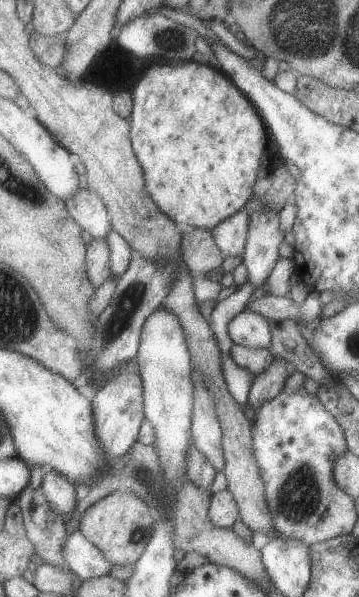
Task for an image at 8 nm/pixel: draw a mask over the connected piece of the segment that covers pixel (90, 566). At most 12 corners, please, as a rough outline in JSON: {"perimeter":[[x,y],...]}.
{"perimeter":[[71,533],[67,564],[82,581],[109,575],[115,566],[83,534]]}

